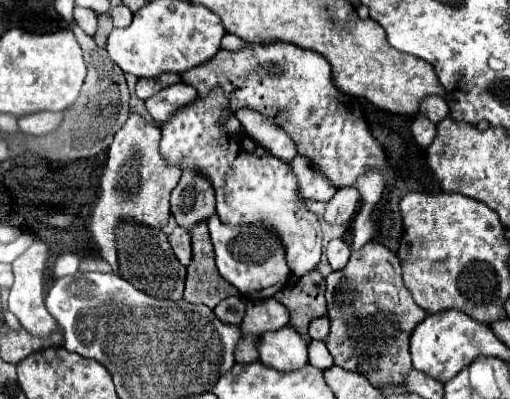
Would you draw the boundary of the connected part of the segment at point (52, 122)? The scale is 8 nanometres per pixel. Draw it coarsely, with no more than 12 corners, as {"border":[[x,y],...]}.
{"border":[[62,113],[18,117],[18,127],[30,135],[46,135],[62,121]]}

